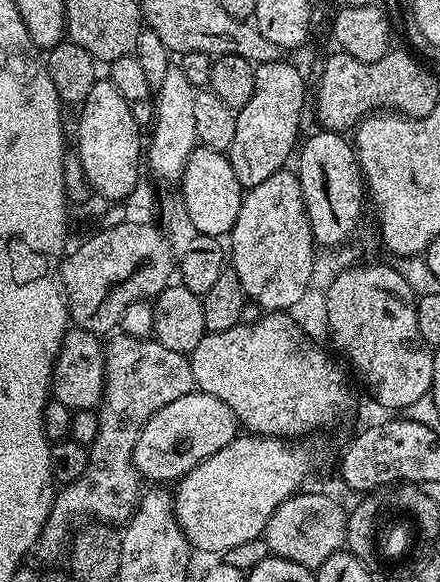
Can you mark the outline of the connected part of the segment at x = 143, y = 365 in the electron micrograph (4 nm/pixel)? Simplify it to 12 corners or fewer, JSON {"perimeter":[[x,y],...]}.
{"perimeter":[[115,334],[88,469],[55,494],[39,564],[70,519],[122,525],[140,498],[134,443],[195,390],[190,360]]}

